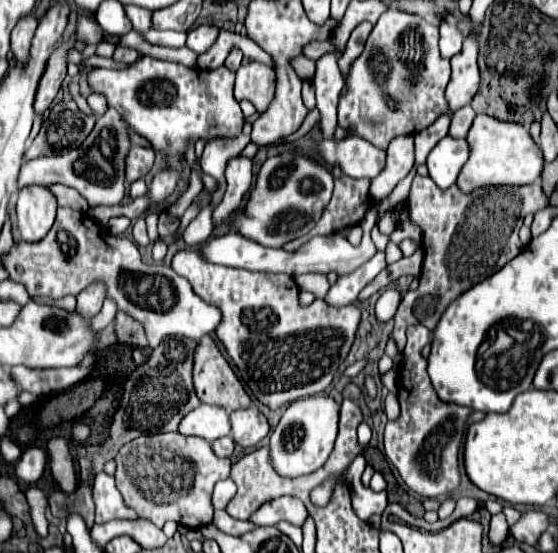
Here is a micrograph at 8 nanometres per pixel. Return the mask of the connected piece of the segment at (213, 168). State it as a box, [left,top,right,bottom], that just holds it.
[202,135,250,208]

